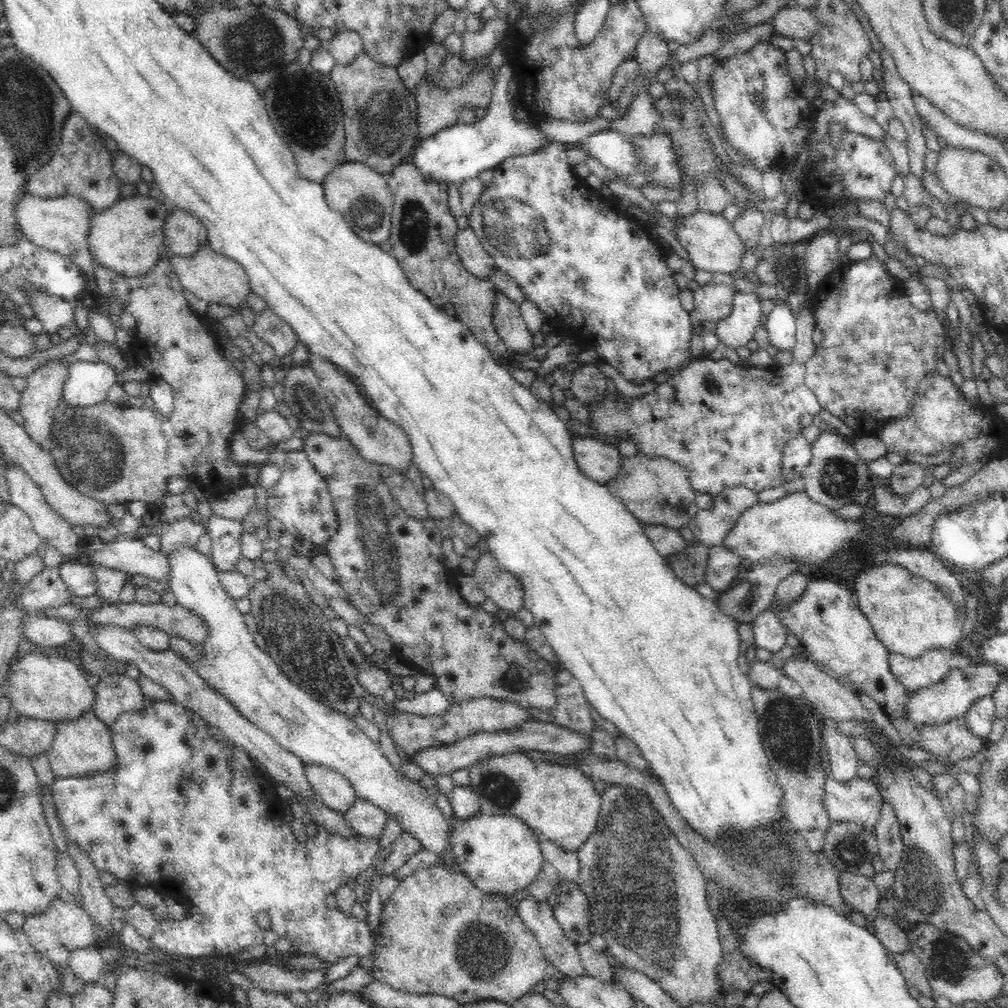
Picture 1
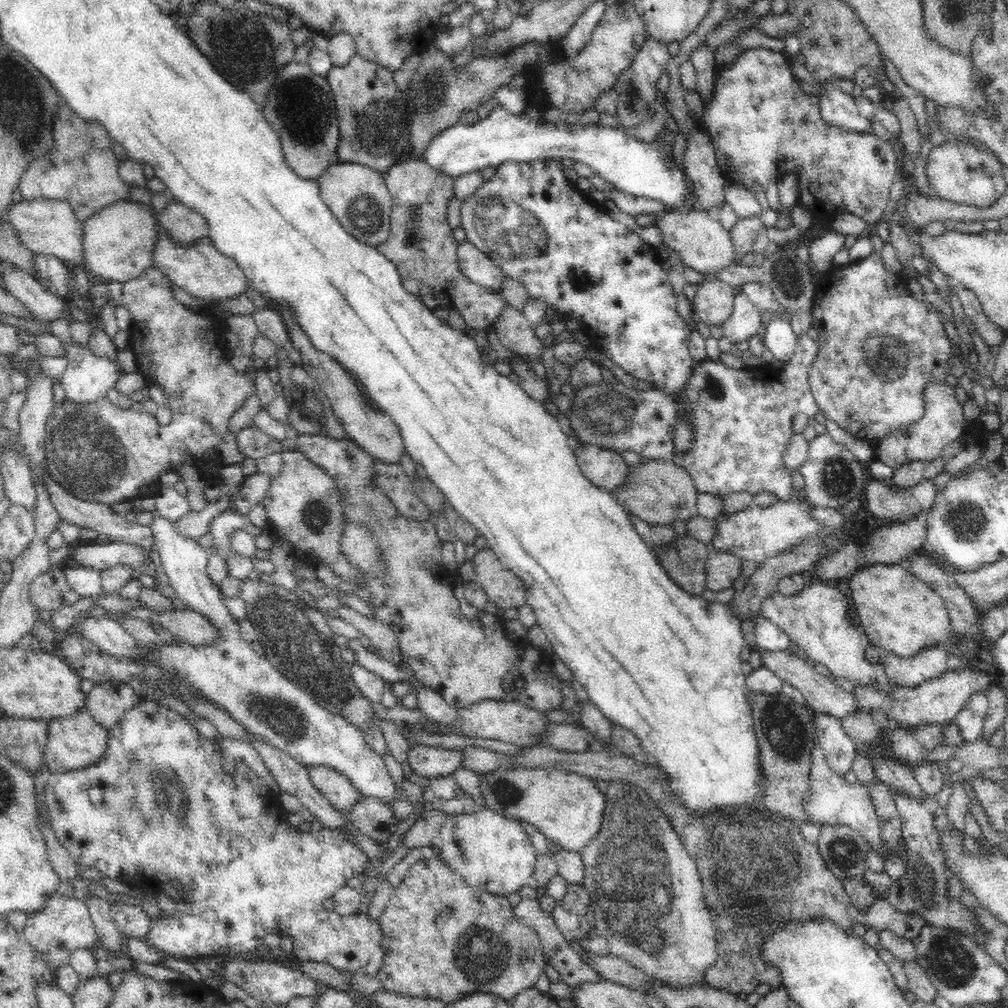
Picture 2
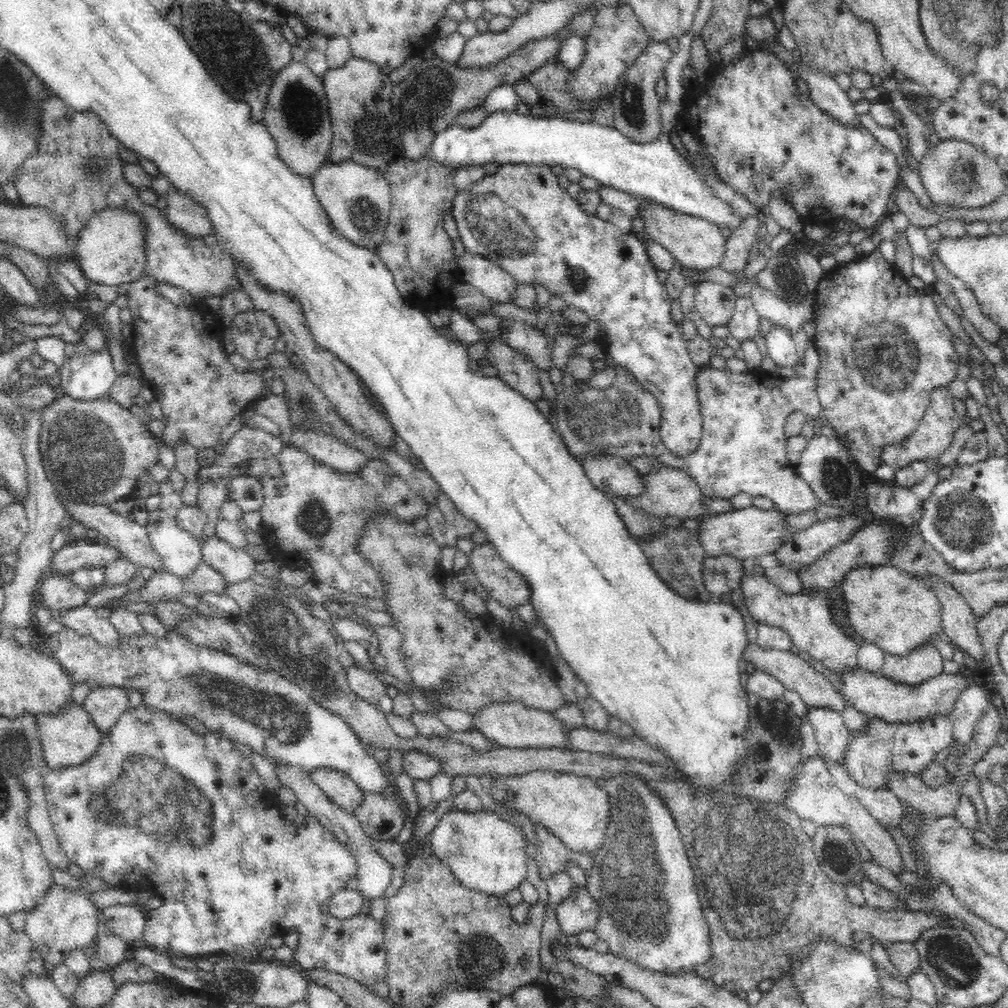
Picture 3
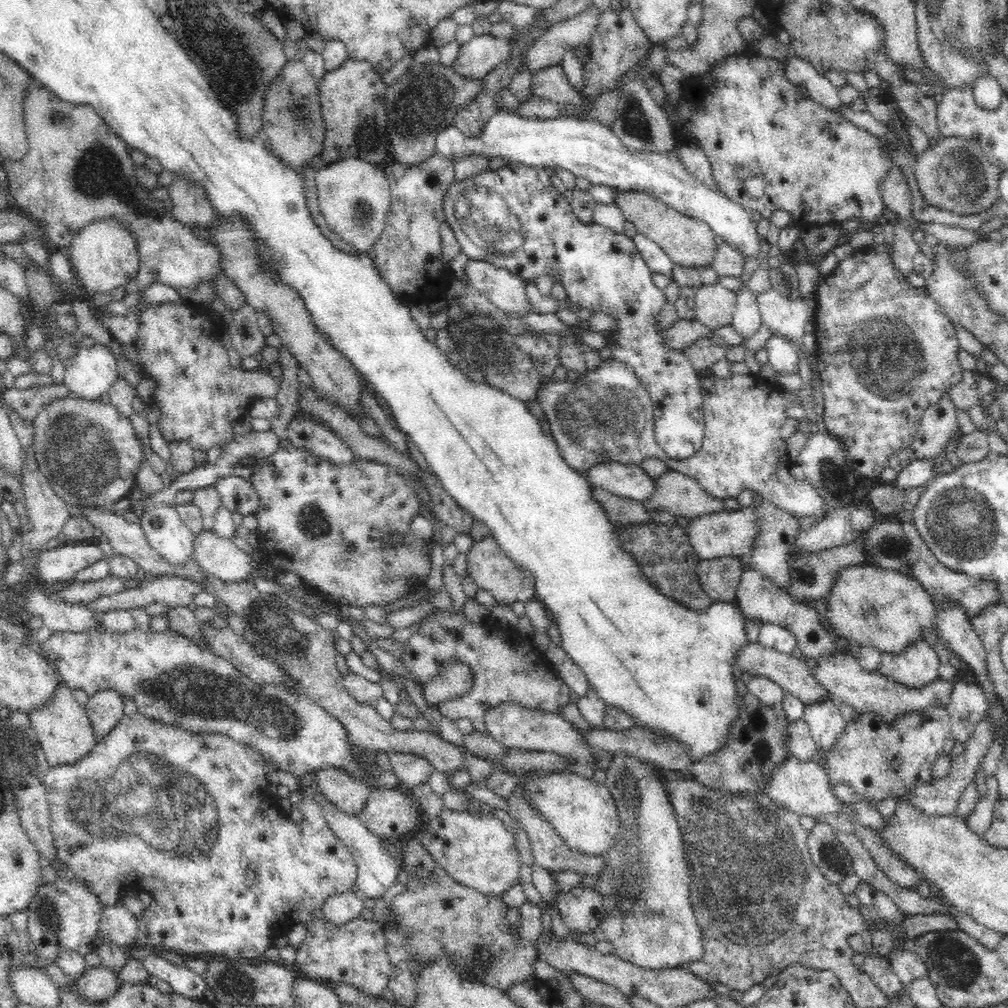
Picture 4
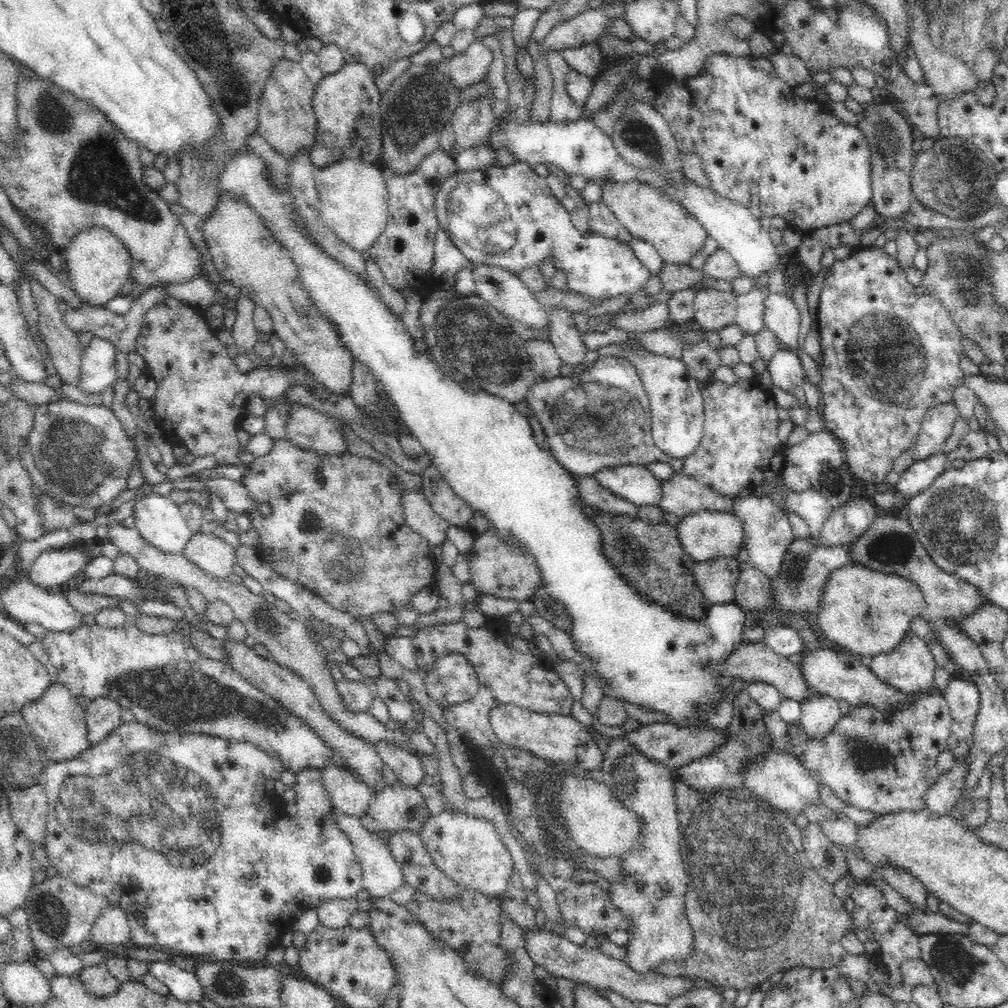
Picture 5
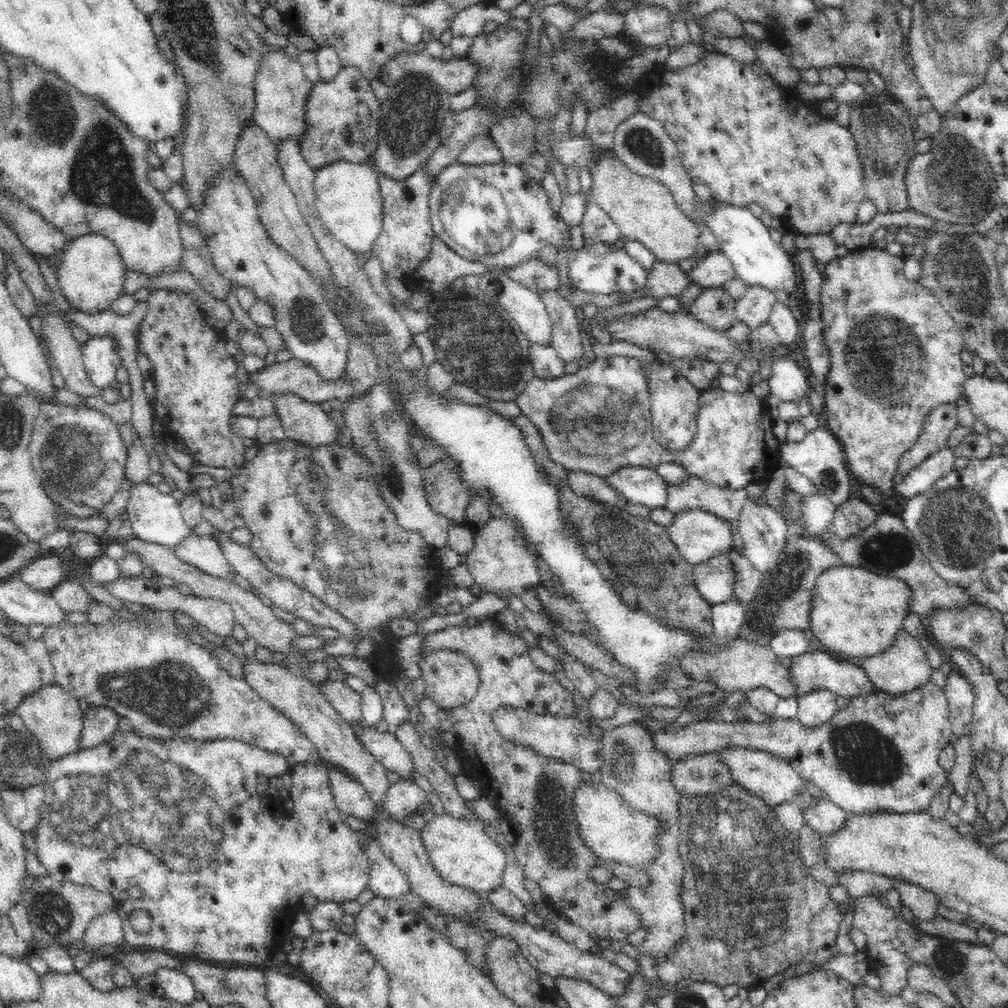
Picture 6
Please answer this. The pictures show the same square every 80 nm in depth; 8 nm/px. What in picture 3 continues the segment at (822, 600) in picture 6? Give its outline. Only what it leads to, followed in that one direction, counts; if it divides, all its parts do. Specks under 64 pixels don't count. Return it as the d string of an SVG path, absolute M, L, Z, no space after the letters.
M888 564L849 570L839 588L845 600L844 608L849 628L853 633L859 634L866 643L878 646L885 654L908 656L924 643L930 642L932 635L941 634L943 611L934 589L918 577L900 570L899 567Z

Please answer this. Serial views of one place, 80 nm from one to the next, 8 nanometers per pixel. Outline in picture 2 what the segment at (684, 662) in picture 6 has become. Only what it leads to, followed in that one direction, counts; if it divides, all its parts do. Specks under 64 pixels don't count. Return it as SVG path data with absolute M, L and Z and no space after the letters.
M750 647L750 651L760 651L762 655L762 666L770 670L776 677L780 678L783 683L798 688L804 695L805 705L812 709L815 713L828 714L842 721L850 712L858 712L860 708L856 705L855 696L846 690L842 690L837 686L833 677L828 673L823 673L820 669L815 668L814 664L807 660L802 660L794 653L787 651L769 652L762 651L758 647Z

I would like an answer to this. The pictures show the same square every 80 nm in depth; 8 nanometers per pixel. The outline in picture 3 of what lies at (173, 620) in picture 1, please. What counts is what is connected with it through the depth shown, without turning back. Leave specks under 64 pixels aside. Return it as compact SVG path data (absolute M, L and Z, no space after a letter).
M198 612L182 618L178 626L167 628L170 633L180 634L194 645L221 648L231 654L237 654L241 660L251 661L263 668L271 668L263 656L256 656L252 644L246 642L238 631L237 621L232 619L201 617Z

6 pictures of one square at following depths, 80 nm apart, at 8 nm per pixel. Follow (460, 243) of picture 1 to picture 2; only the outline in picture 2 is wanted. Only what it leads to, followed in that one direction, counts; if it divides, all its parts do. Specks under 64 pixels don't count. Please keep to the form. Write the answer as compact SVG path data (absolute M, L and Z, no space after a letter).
M465 239L458 246L457 255L460 263L460 272L480 286L487 286L488 290L500 293L502 282L507 276L504 271L491 259L487 253L476 249Z

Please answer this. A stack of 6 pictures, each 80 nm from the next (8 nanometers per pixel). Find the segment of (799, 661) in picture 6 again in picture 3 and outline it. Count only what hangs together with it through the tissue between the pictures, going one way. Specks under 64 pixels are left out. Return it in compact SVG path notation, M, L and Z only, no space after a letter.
M861 670L850 675L840 674L840 680L842 684L837 690L846 697L848 706L856 708L868 718L877 717L888 723L904 722L909 725L922 722L924 718L950 717L960 694L972 686L960 673L943 673L917 686L898 684L880 673L865 673Z

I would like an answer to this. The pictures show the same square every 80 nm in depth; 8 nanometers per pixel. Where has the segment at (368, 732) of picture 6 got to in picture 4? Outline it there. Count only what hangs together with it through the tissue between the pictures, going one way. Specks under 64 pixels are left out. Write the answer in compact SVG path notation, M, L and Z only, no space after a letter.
M387 753L399 786L411 790L414 786L428 782L434 768L426 758L414 753Z

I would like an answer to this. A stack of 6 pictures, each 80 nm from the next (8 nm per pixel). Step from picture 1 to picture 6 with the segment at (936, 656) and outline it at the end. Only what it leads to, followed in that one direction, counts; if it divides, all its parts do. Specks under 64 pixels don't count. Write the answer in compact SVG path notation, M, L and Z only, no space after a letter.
M904 628L896 633L896 640L886 652L872 657L862 657L858 664L864 668L864 673L868 675L868 679L870 679L872 685L876 685L878 689L892 695L918 690L920 686L924 686L924 684L930 682L933 672L926 653L924 653L923 644Z

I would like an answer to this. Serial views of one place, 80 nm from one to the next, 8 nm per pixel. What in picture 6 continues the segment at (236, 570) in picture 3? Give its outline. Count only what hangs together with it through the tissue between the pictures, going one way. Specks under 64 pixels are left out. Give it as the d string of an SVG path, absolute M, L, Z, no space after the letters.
M190 534L178 545L174 554L210 576L226 579L232 576L229 562L222 554L221 546L211 536Z

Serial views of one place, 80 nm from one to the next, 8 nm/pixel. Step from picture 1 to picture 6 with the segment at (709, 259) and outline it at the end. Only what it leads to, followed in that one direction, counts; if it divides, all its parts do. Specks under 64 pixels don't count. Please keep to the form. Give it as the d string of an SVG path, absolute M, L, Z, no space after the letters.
M612 149L603 156L604 158L600 158L600 162L596 162L596 166L592 166L592 172L590 172L592 175L592 202L596 203L618 225L620 233L625 239L642 243L644 247L654 253L658 261L677 263L682 258L692 258L700 244L700 228L696 227L696 223L680 211L674 196L663 182L635 174L617 158Z

